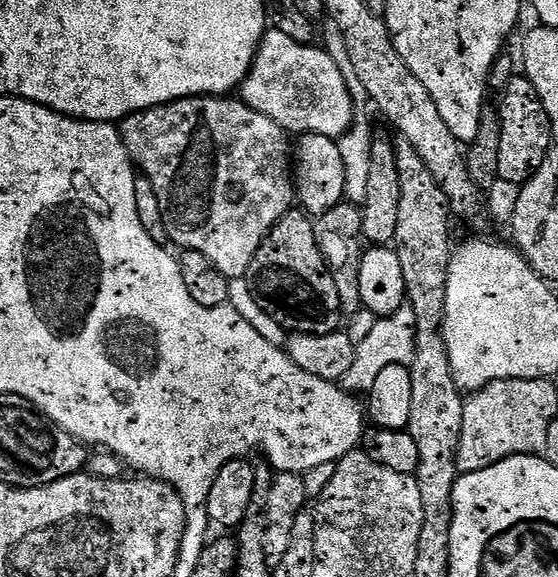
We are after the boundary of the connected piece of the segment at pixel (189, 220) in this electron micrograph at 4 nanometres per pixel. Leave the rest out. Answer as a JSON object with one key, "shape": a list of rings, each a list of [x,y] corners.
{"shape":[[[233,96],[180,98],[162,106],[152,106],[121,119],[119,129],[134,167],[144,178],[151,180],[151,188],[155,188],[159,196],[165,211],[165,233],[168,241],[170,243],[173,241],[181,250],[203,252],[203,256],[207,256],[207,260],[211,260],[211,264],[215,264],[215,268],[219,268],[219,272],[223,272],[223,276],[227,279],[244,278],[259,244],[269,234],[270,228],[295,206],[294,176],[291,173],[291,138],[287,131],[279,124],[275,124],[275,120],[263,116],[263,112],[255,112],[255,108]]]}

